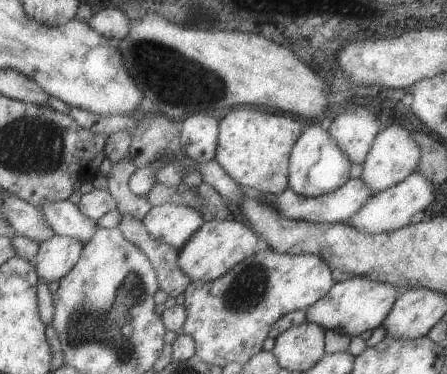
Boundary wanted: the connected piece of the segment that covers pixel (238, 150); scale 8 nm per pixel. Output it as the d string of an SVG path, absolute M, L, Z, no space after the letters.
M245 106L234 107L219 124L216 161L233 180L241 186L257 188L262 195L278 195L289 188L289 159L293 145L303 132L303 118L289 114L269 114Z

